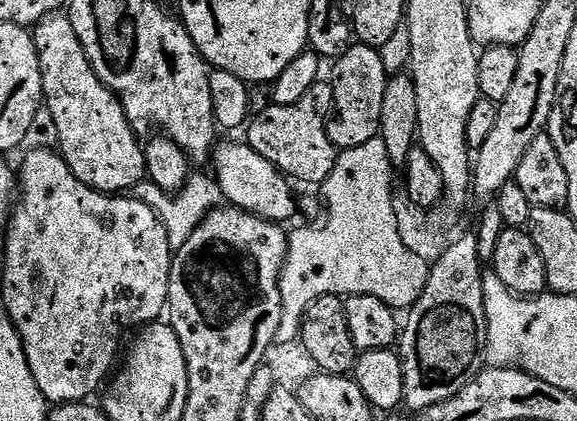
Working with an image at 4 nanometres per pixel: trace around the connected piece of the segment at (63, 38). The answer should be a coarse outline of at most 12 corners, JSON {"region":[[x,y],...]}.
{"region":[[73,24],[32,30],[57,149],[111,196],[146,151]]}

